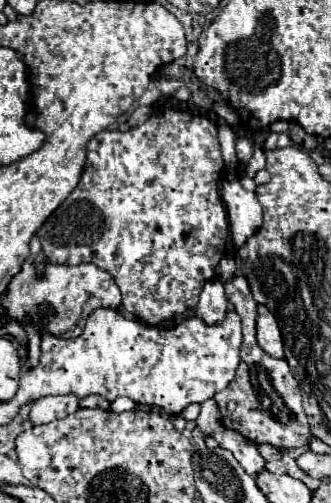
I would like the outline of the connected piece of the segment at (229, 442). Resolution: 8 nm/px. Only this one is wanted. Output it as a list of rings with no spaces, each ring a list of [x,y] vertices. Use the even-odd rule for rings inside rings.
[[[220,427],[214,433],[214,439],[220,443],[222,449],[232,451],[232,455],[238,459],[238,463],[244,467],[248,475],[256,475],[264,467],[264,459],[258,453],[258,445],[250,443],[244,435],[238,435],[238,431],[230,431],[226,427]]]

